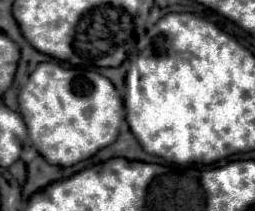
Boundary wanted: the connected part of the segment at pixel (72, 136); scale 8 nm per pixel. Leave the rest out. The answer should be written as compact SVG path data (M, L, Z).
M58 62L38 64L30 74L28 84L20 90L18 104L32 146L46 162L64 168L110 146L118 138L118 128L124 120L122 98L106 76L92 70L78 72Z

